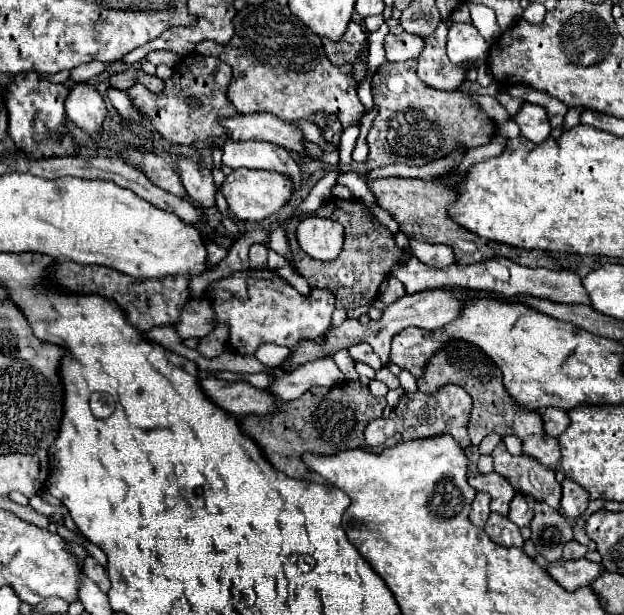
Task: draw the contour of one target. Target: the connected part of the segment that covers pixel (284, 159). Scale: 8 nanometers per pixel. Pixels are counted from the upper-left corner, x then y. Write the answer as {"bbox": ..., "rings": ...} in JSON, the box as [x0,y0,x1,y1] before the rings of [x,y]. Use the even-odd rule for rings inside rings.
{"bbox":[222,139,300,189],"rings":[[[226,139],[222,147],[222,163],[238,169],[266,169],[266,171],[278,171],[284,175],[290,175],[296,183],[296,189],[300,187],[300,167],[292,159],[288,151],[282,151],[282,147],[274,147],[274,143],[266,141],[246,141],[238,143],[232,139]]]}

